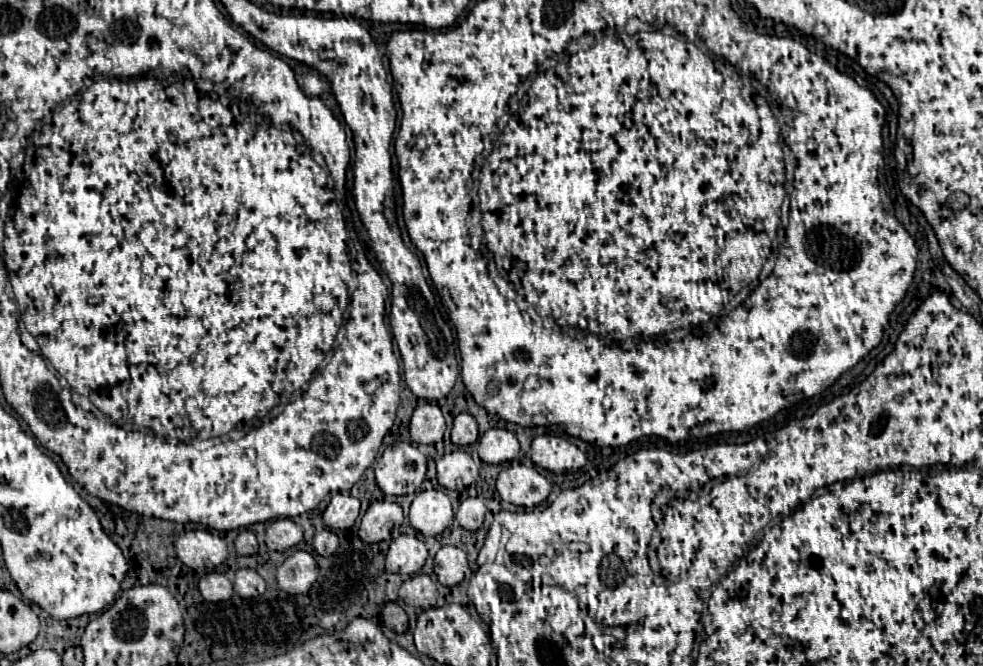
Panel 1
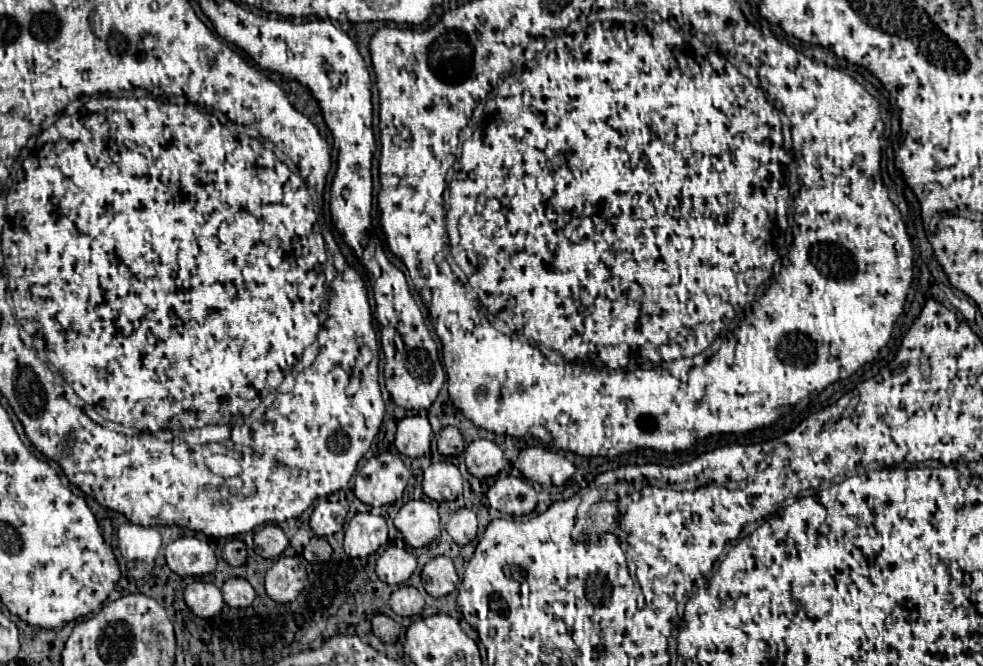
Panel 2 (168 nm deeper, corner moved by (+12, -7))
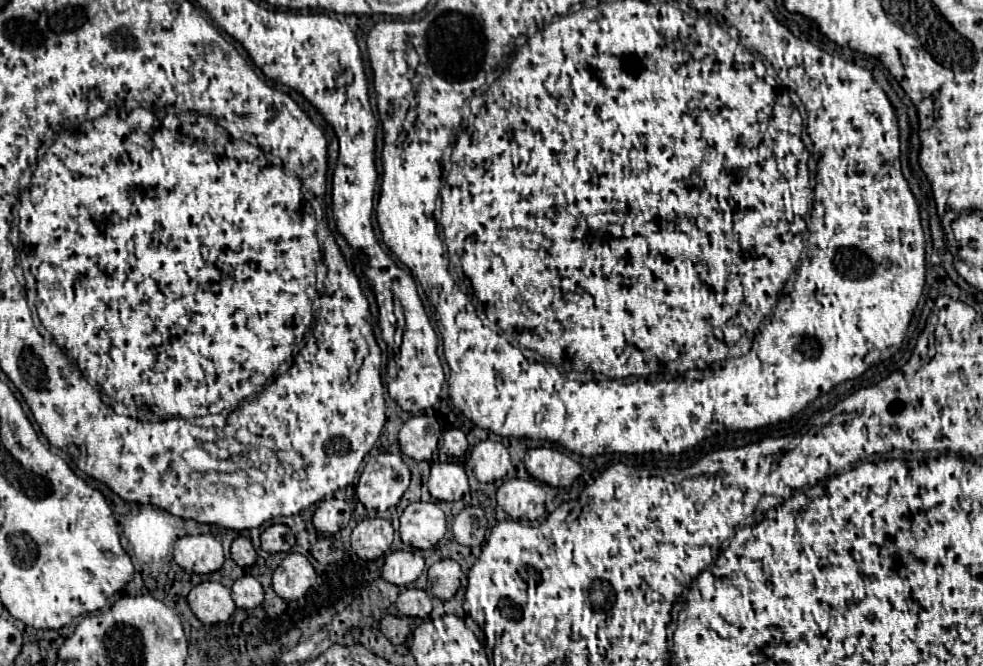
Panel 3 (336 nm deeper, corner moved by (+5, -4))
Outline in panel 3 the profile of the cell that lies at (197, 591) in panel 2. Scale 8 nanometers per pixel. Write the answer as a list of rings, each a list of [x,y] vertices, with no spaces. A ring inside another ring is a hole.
[[[203,581],[189,593],[189,607],[203,623],[221,623],[227,621],[233,611],[235,603],[231,599],[231,591],[217,581]]]

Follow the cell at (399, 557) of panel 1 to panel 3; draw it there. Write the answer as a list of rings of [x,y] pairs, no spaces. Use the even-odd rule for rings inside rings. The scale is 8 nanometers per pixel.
[[[393,551],[389,557],[385,557],[385,565],[383,565],[383,579],[387,579],[393,585],[405,587],[409,583],[413,583],[421,571],[425,569],[425,561],[421,555],[411,553],[411,551]]]

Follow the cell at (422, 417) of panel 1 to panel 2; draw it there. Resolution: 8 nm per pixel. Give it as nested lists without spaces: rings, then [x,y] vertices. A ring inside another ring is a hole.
[[[414,414],[406,416],[396,430],[396,448],[400,454],[408,458],[418,458],[430,452],[430,440],[432,440],[432,428],[426,414]]]

